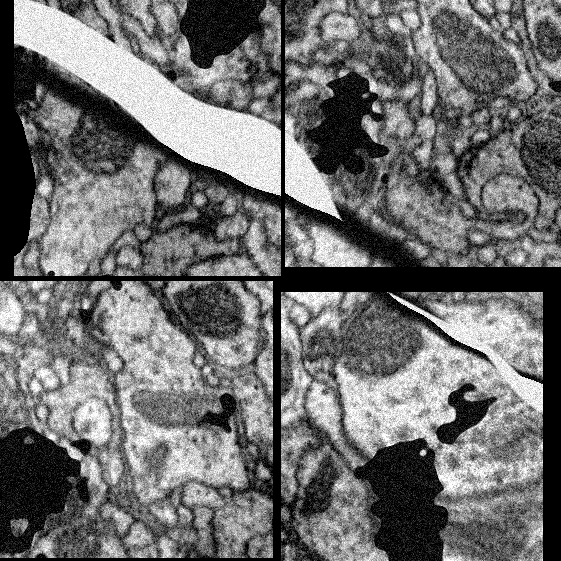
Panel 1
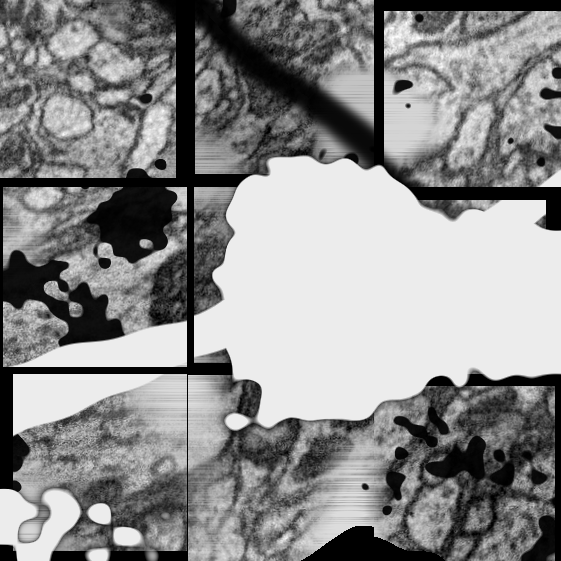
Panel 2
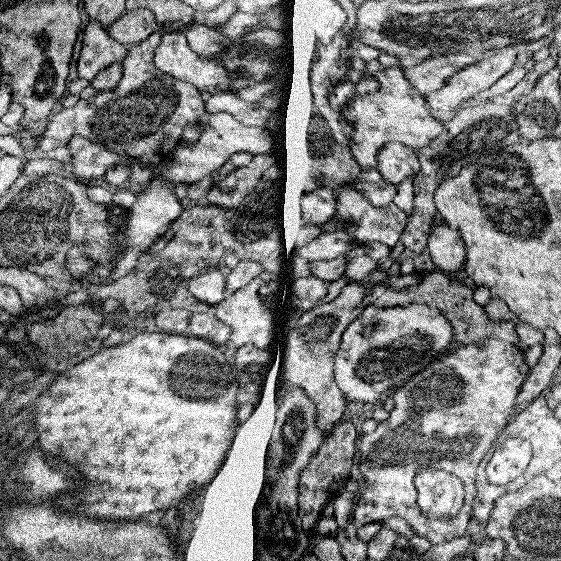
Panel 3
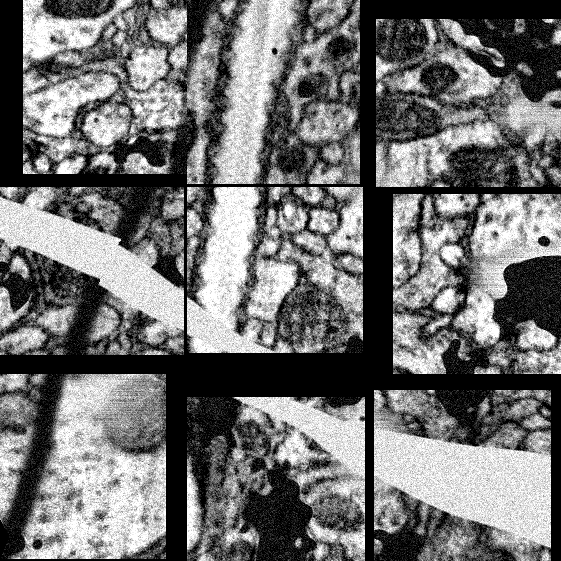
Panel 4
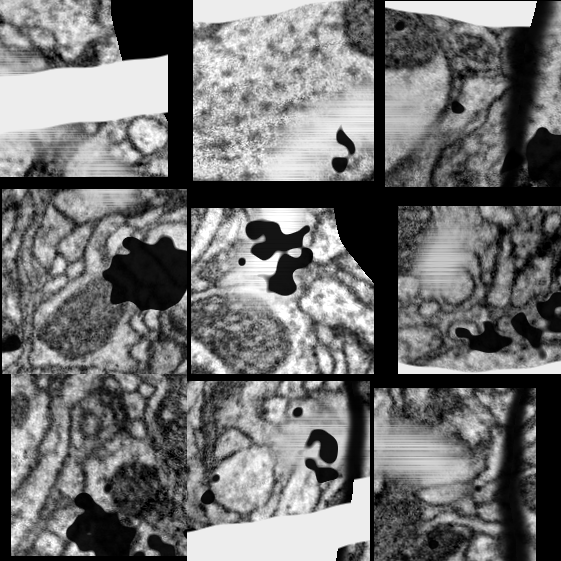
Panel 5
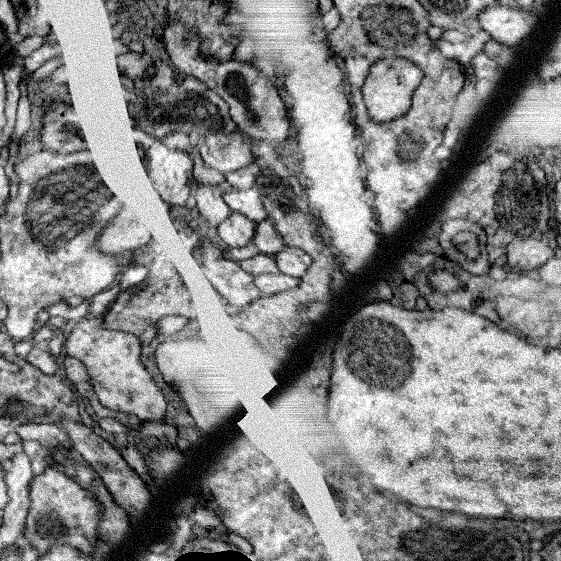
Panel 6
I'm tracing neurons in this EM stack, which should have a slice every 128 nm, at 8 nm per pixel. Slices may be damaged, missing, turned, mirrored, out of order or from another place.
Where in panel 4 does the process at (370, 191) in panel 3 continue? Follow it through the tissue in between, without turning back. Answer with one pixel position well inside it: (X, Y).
(528, 218)

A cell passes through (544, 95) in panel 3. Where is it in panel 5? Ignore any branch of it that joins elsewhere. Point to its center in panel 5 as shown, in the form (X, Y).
(232, 258)

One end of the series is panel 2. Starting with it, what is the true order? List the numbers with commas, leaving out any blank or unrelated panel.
2, 4, 6, 5, 1, 3

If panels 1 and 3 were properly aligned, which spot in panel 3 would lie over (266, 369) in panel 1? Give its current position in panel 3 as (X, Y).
(322, 417)

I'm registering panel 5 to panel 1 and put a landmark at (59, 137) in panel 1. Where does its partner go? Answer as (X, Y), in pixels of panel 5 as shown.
(305, 331)

